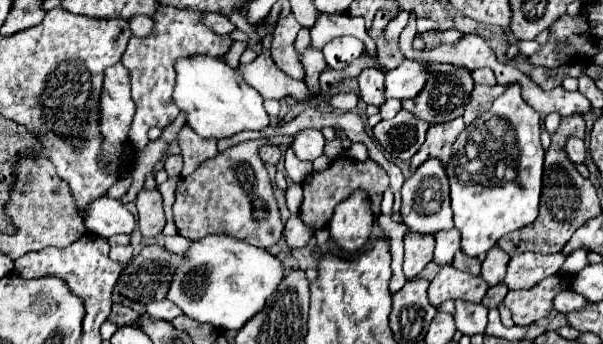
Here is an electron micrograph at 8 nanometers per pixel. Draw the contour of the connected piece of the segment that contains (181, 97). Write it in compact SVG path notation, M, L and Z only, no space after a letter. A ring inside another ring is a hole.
M192 56L192 58L182 58L176 64L176 88L174 88L174 102L176 106L186 112L186 122L198 132L202 138L228 138L240 130L264 130L270 126L270 116L262 106L262 96L250 88L238 70L230 68L224 64L222 58L210 58L210 56Z

